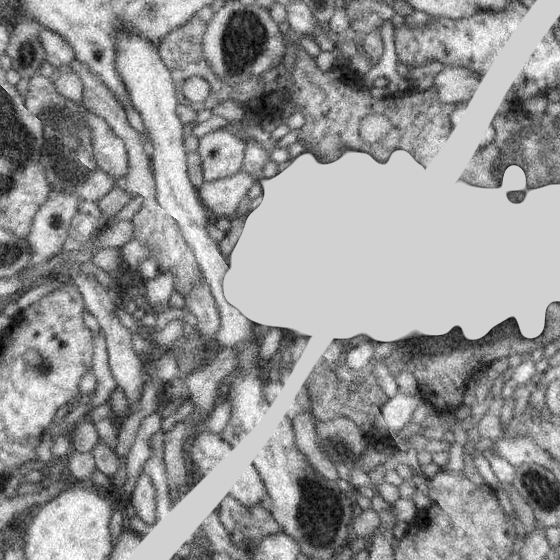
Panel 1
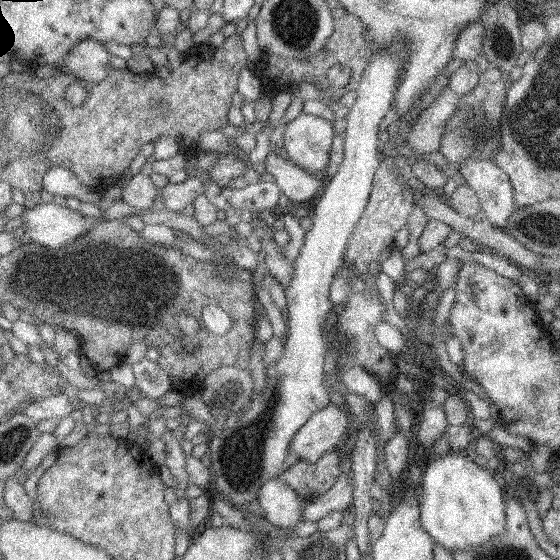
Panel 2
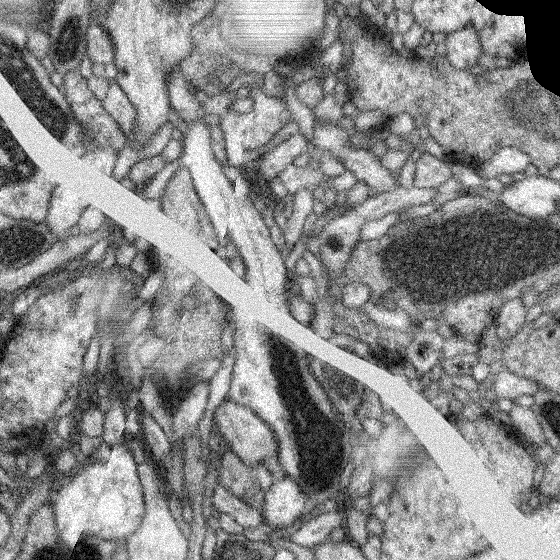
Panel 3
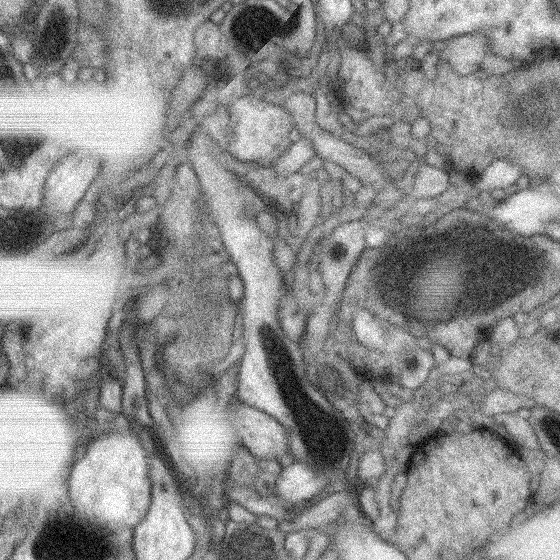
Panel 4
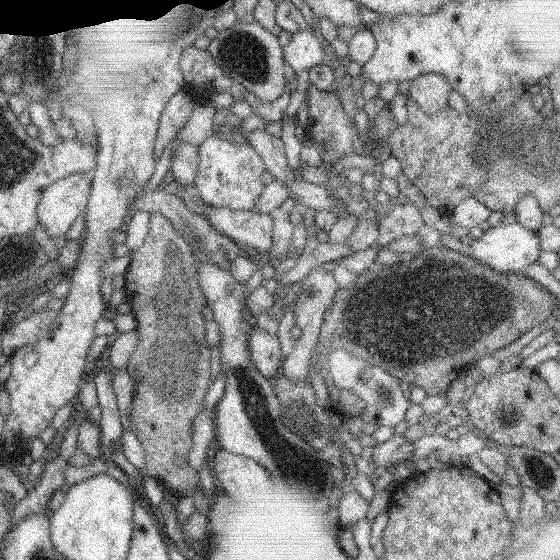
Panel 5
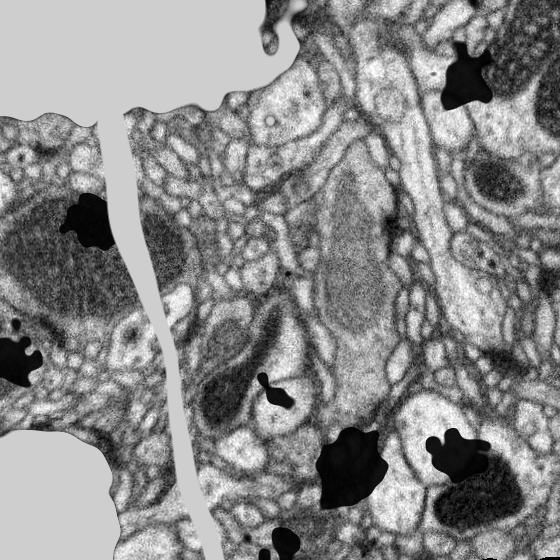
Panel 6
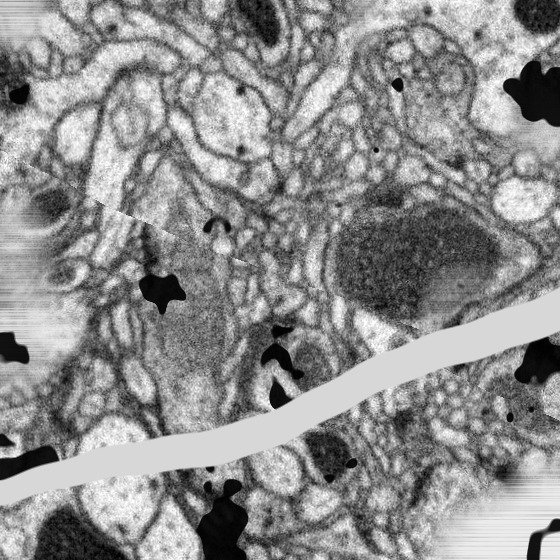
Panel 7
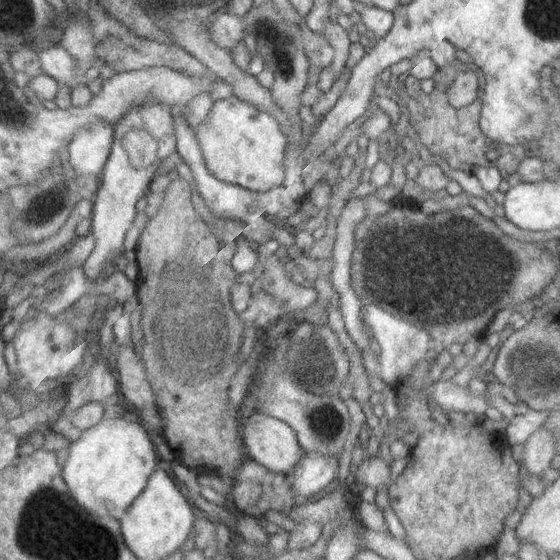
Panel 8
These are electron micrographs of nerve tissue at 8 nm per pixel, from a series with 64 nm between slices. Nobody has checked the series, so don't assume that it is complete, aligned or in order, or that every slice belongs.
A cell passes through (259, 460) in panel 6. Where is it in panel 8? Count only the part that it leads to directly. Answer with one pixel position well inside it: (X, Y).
(313, 473)

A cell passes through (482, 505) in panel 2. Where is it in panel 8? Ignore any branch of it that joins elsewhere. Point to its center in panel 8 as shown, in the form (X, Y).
(110, 465)

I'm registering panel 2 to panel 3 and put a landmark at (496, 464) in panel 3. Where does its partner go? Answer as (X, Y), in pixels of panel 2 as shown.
(76, 483)

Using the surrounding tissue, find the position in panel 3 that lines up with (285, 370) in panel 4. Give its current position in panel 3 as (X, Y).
(284, 365)

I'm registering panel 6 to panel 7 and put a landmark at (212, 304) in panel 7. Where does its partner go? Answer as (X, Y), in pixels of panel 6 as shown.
(334, 273)

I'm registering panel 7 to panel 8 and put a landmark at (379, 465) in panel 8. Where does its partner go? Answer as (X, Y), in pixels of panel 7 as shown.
(389, 493)

